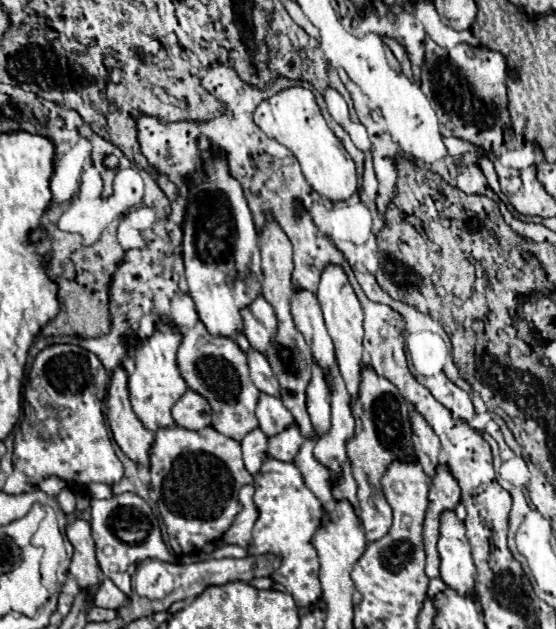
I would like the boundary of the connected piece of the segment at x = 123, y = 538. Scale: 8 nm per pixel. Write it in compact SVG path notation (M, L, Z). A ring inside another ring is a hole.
M132 492L114 494L108 500L92 500L92 536L96 542L96 558L102 574L110 578L126 596L130 596L130 578L136 566L148 558L160 558L162 562L176 562L162 540L160 526L146 500Z

